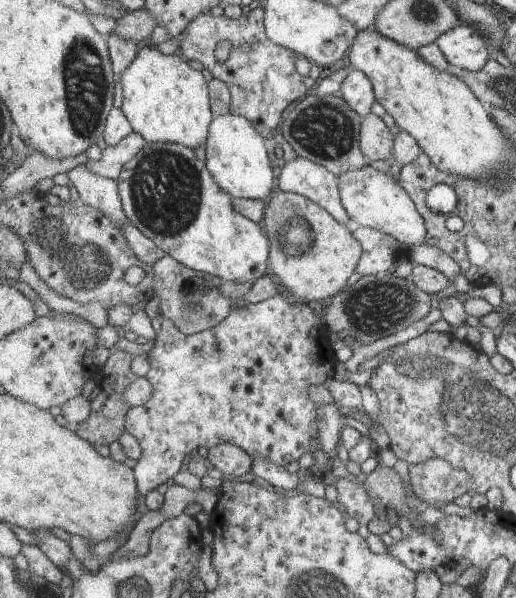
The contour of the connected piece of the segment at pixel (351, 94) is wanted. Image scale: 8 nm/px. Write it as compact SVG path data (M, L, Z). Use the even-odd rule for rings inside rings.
M353 69L345 79L340 96L362 118L371 114L371 107L375 101L377 102L372 81L365 73L356 69Z

